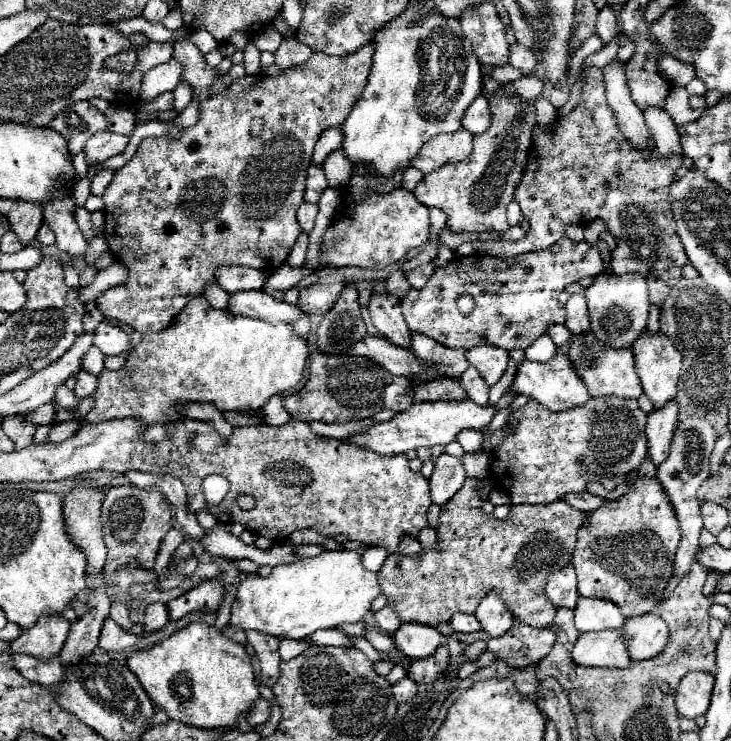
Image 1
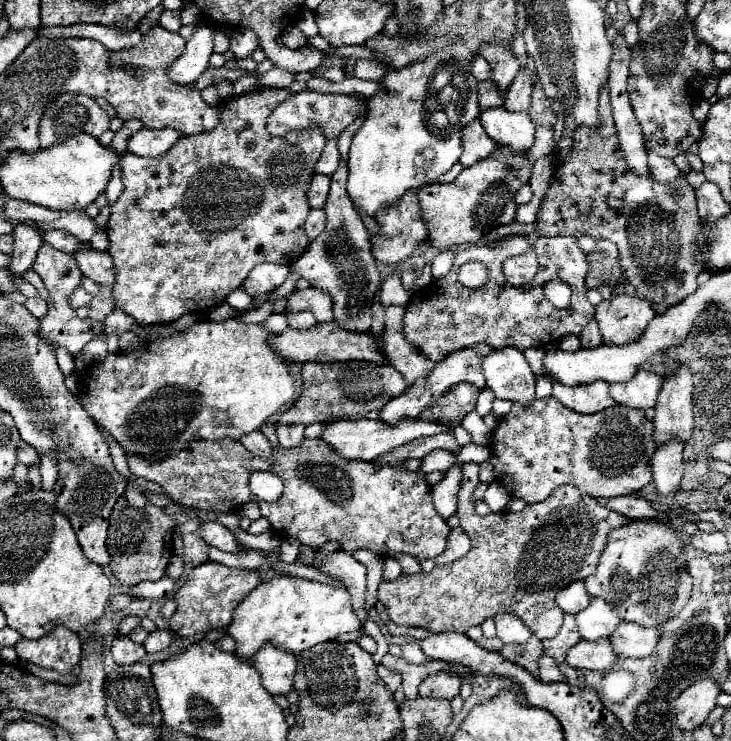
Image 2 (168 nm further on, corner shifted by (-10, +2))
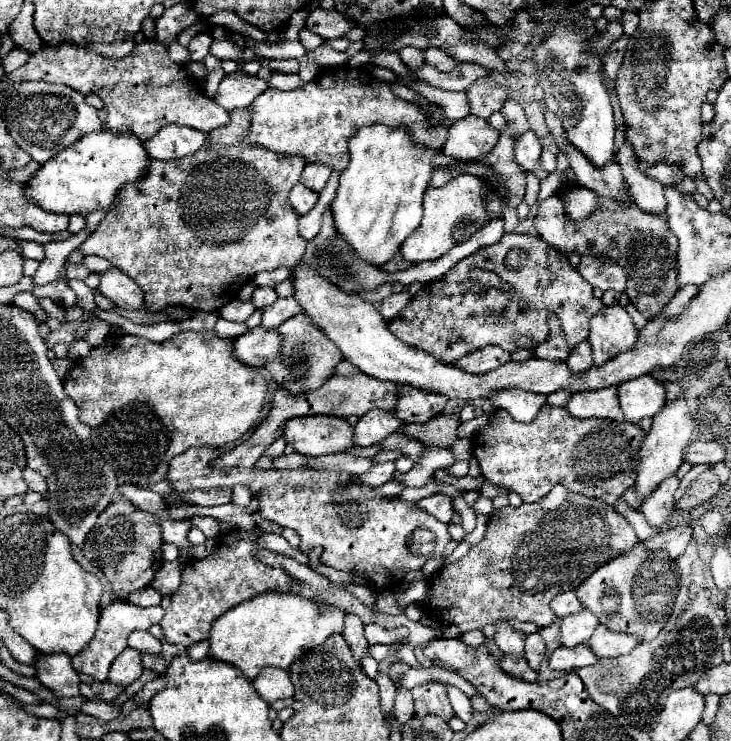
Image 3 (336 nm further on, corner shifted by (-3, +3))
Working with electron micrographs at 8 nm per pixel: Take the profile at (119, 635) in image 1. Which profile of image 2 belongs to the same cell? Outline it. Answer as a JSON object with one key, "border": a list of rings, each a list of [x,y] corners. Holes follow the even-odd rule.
{"border":[[[130,638],[126,640],[114,640],[114,644],[110,644],[110,652],[112,658],[118,666],[126,666],[126,664],[136,664],[146,656],[146,650],[142,644],[134,644]]]}

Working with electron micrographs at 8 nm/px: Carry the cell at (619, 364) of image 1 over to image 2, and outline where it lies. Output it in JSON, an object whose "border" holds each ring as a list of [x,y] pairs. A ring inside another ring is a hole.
{"border":[[[638,372],[634,380],[628,380],[626,384],[612,384],[610,394],[612,398],[632,410],[648,410],[656,406],[658,392],[662,388],[662,378],[652,372]]]}

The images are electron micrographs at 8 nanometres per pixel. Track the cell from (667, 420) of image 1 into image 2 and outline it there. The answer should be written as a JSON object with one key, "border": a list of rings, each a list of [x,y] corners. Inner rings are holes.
{"border":[[[666,444],[666,448],[658,448],[650,460],[650,468],[656,494],[674,494],[680,488],[680,480],[684,476],[682,444]]]}

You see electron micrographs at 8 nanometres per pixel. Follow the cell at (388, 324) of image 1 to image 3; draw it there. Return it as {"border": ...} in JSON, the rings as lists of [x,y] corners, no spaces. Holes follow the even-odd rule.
{"border":[[[403,383],[397,385],[397,393],[397,417],[405,423],[425,423],[447,405],[443,395],[431,395],[431,391],[419,391],[417,387],[403,387]]]}

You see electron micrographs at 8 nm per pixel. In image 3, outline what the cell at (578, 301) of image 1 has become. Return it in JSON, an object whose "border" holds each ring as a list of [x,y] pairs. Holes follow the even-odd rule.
{"border":[[[589,341],[579,343],[579,347],[575,347],[575,351],[571,351],[571,355],[567,359],[567,365],[571,367],[573,373],[581,373],[581,371],[589,369],[591,363],[593,363],[593,359],[591,359],[591,345],[589,345]]]}

